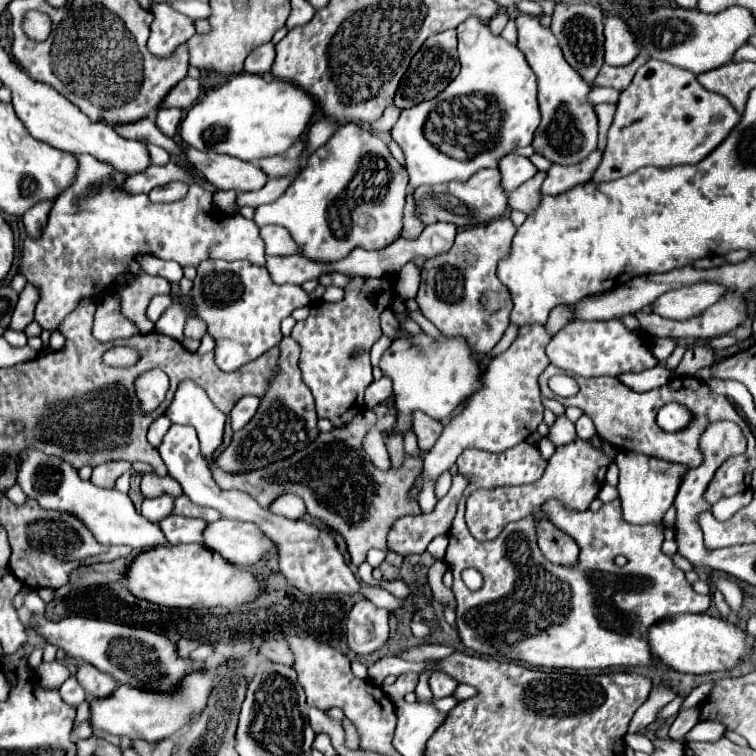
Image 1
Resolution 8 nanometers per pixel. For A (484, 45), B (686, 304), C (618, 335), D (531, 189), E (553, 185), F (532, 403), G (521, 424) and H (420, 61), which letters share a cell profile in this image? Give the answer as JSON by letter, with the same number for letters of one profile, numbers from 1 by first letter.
{"A":1,"B":2,"C":3,"D":4,"E":5,"F":6,"G":6,"H":7}

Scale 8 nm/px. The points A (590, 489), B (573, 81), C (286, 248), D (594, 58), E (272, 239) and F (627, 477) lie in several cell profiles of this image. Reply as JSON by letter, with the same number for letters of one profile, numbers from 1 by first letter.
{"A":1,"B":2,"C":3,"D":4,"E":3,"F":5}

